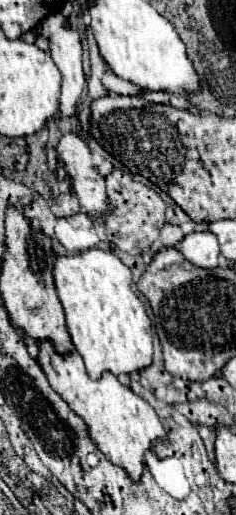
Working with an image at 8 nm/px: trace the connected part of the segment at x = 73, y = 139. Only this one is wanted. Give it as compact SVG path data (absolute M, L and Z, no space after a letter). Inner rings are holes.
M68 132L56 146L58 158L64 160L66 172L70 174L74 186L72 192L78 196L84 214L100 216L106 212L106 184L104 176L92 166L90 148L76 132Z

